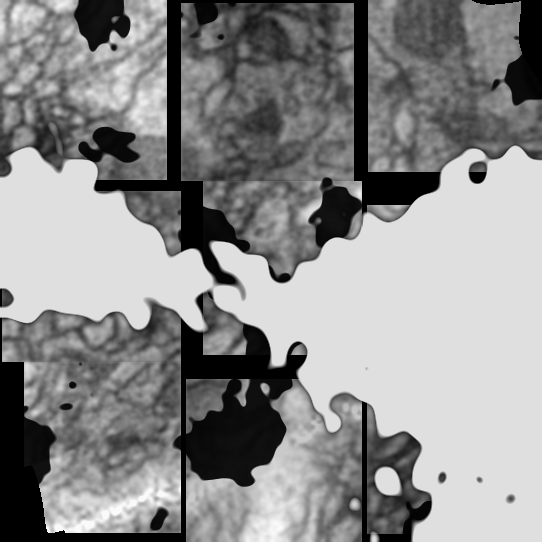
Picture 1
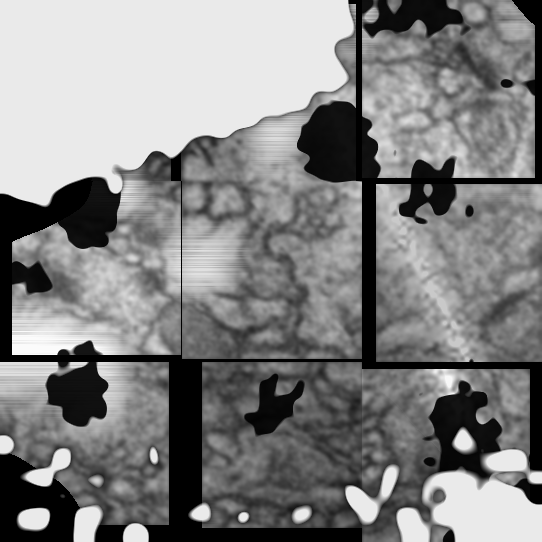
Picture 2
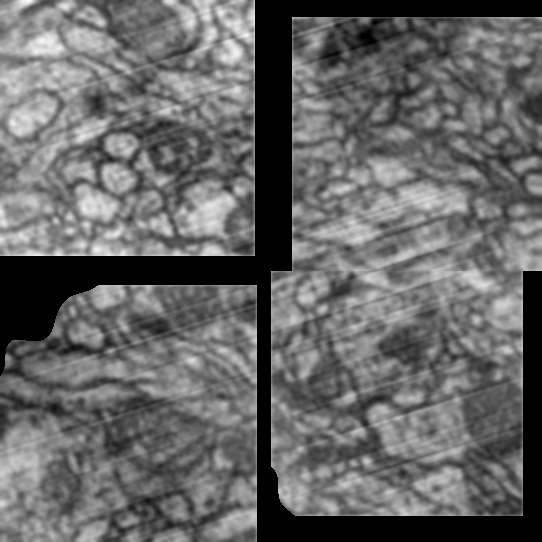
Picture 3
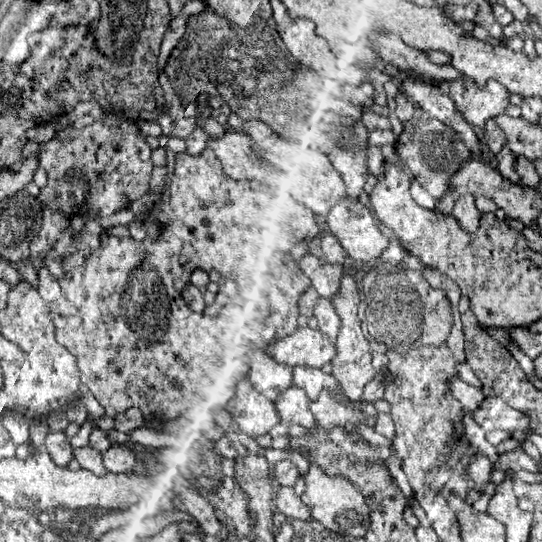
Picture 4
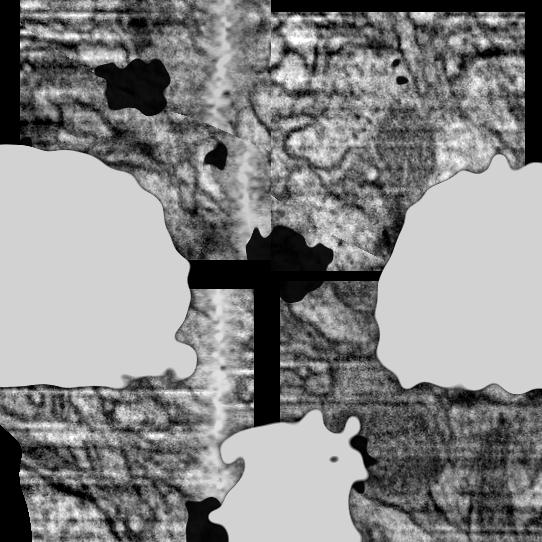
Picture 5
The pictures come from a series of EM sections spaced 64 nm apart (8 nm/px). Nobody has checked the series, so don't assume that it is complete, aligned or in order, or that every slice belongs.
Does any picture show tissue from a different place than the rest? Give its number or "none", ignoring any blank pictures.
none

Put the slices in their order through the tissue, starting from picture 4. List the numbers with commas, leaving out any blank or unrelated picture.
4, 2, 5, 1, 3

